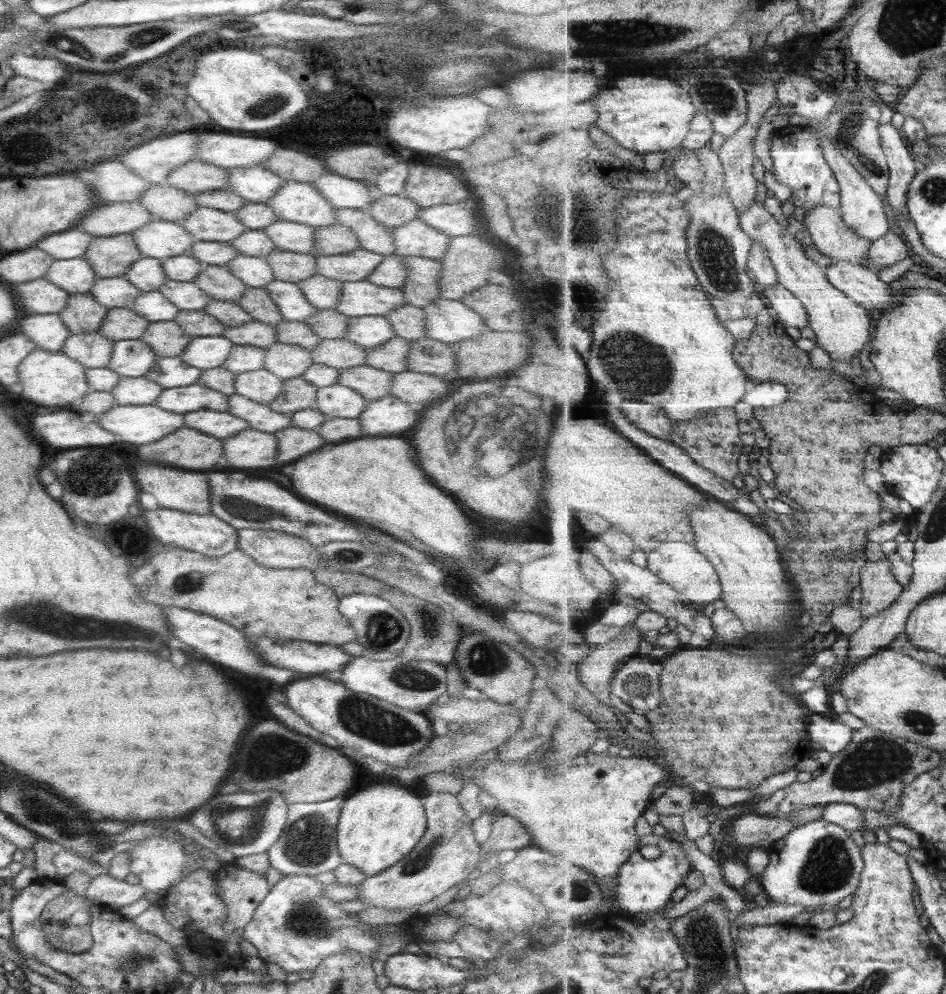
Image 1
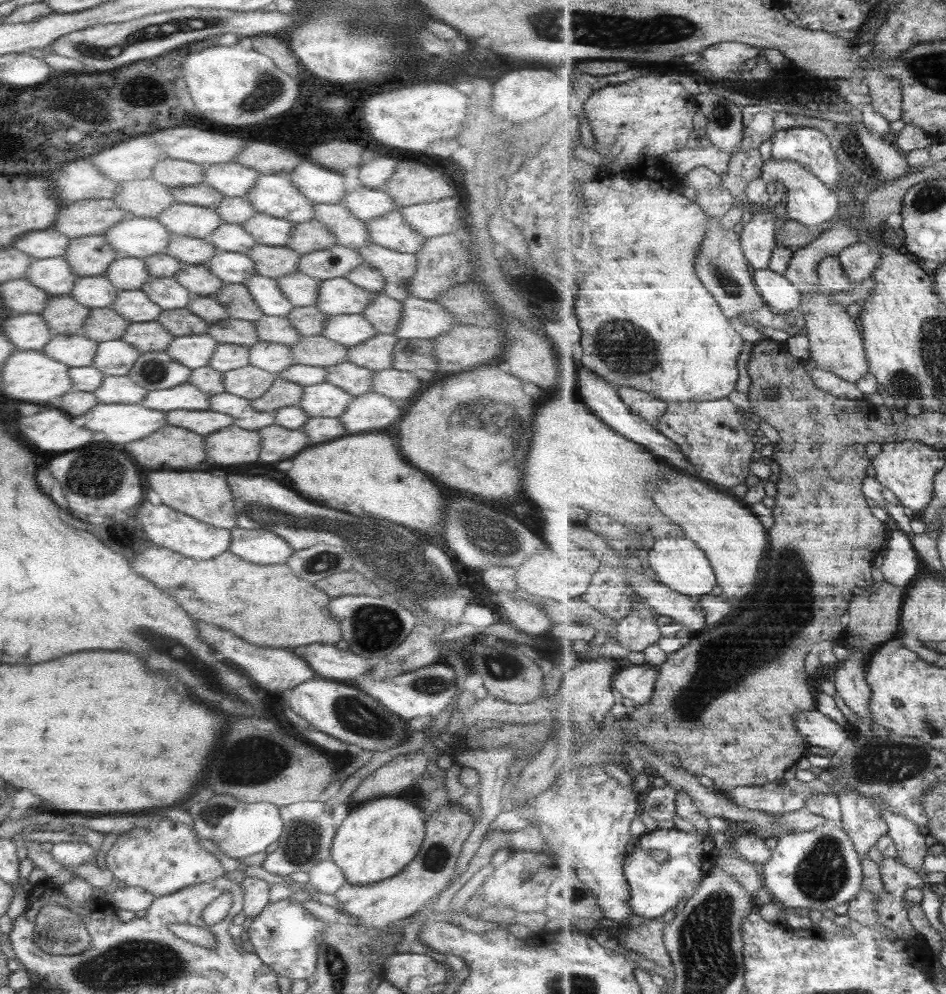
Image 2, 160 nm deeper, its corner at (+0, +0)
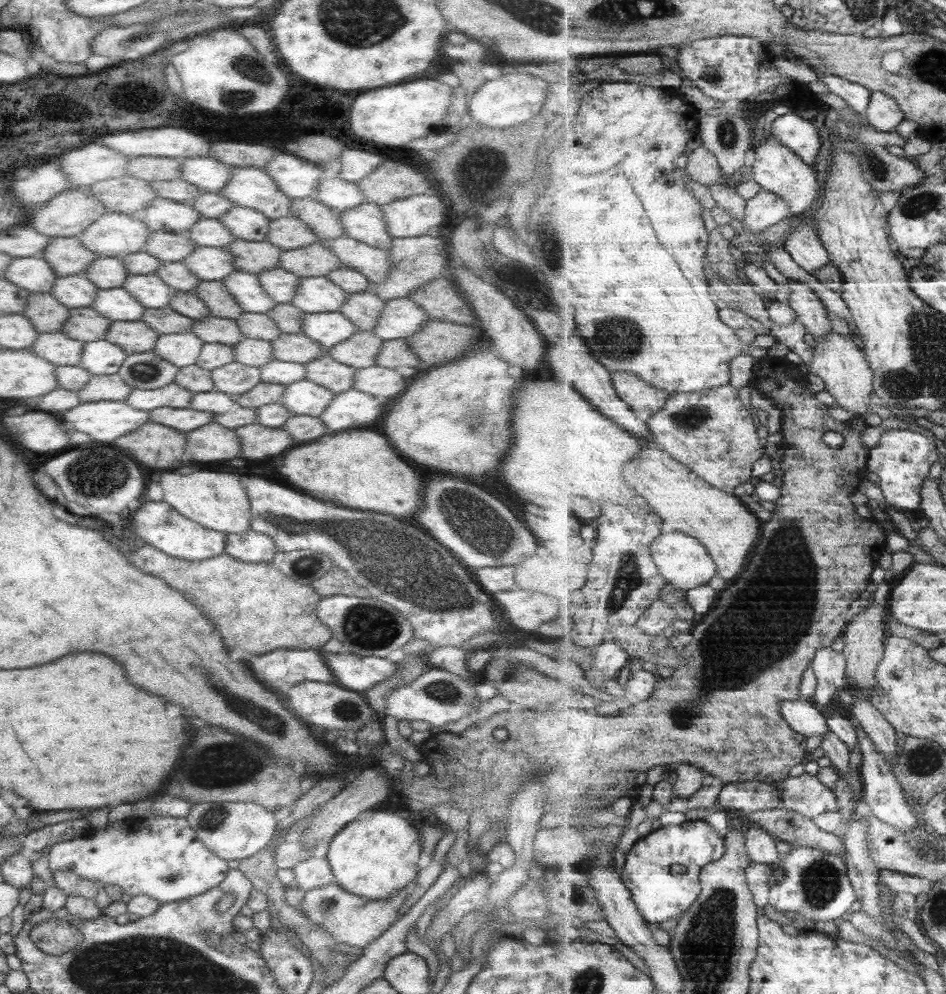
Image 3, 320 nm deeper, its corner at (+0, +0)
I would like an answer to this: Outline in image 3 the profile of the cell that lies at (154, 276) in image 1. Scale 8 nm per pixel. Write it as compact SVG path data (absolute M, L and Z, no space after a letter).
M97 257L81 274L98 290L121 288L121 283L129 275L121 260L108 257Z

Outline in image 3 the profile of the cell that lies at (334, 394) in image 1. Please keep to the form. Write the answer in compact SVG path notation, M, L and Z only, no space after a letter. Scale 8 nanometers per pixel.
M304 378L284 387L280 403L291 415L316 417L330 402L332 392Z

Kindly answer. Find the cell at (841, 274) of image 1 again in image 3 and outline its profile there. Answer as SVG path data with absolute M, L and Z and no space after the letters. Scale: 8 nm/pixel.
M801 224L799 228L791 230L789 236L785 238L784 250L811 274L815 274L814 272L820 268L827 267L831 262L831 255L823 245L823 241L819 239L814 226Z

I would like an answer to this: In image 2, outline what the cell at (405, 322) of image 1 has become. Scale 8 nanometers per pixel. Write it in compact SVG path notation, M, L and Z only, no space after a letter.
M377 293L375 298L371 298L371 303L360 312L360 315L370 322L376 334L388 335L394 334L401 310L402 305L399 301Z

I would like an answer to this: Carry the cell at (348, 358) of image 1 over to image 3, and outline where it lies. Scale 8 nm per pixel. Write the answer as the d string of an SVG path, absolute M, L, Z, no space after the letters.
M279 333L273 340L268 342L271 345L270 355L273 360L281 362L294 362L294 364L309 364L316 356L328 350L321 348L315 341L303 336L303 334Z

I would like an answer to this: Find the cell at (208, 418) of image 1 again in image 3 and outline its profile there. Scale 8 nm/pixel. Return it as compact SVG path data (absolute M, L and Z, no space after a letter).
M160 406L146 413L150 423L161 424L182 433L202 427L204 424L212 421L210 414L197 412L197 410L190 409L189 407L169 408Z

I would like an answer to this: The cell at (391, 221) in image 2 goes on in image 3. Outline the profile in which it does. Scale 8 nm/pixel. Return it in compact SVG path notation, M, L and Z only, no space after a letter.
M361 203L339 214L339 223L346 238L367 244L371 248L389 250L391 237L387 235L379 205Z

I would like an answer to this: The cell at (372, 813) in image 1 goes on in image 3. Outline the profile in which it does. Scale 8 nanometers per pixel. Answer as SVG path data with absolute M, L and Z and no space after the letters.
M374 810L371 817L351 821L329 842L326 861L333 880L339 888L363 900L385 900L411 886L418 873L415 863L421 850L417 832L409 815L399 816L393 810Z

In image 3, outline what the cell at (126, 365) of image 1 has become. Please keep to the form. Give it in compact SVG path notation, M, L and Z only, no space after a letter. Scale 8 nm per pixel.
M96 340L82 344L78 368L89 375L116 374L126 354L114 344L106 340Z

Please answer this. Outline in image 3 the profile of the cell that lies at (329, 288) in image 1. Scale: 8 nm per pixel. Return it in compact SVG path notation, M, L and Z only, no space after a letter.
M279 267L262 270L254 275L257 277L261 291L274 304L289 303L295 294L295 288L299 286L298 280L301 279Z

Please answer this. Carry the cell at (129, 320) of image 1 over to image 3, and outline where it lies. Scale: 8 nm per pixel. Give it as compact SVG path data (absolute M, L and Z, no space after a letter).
M91 307L72 308L68 312L66 321L60 324L58 331L77 342L101 340L111 322L99 316Z

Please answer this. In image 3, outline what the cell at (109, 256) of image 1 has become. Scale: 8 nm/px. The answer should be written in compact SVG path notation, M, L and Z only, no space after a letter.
M77 237L49 238L40 256L57 278L77 275L97 257L81 247Z

